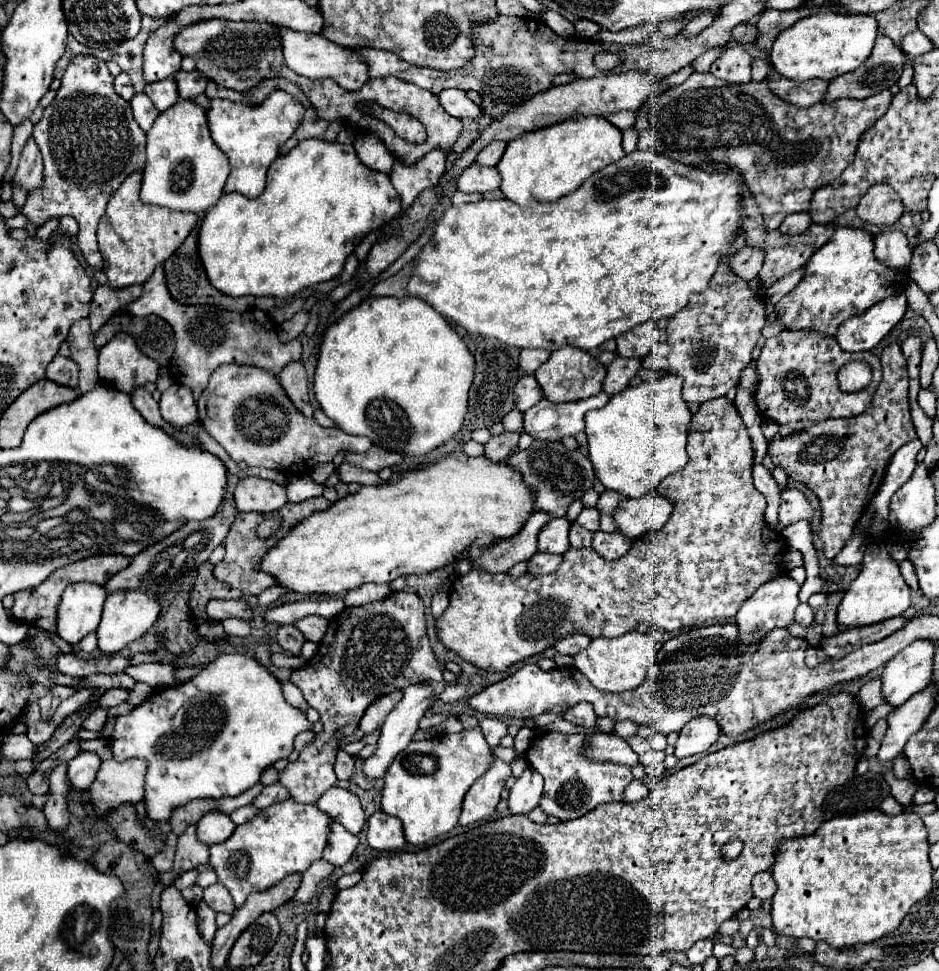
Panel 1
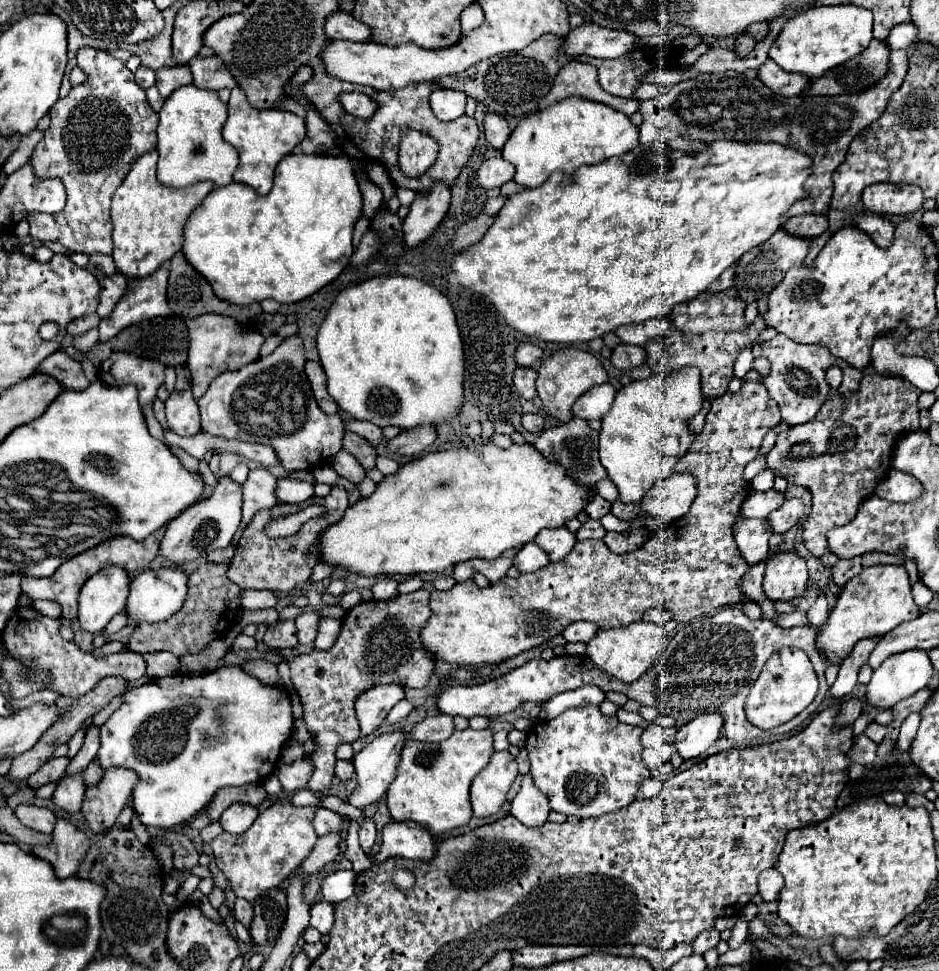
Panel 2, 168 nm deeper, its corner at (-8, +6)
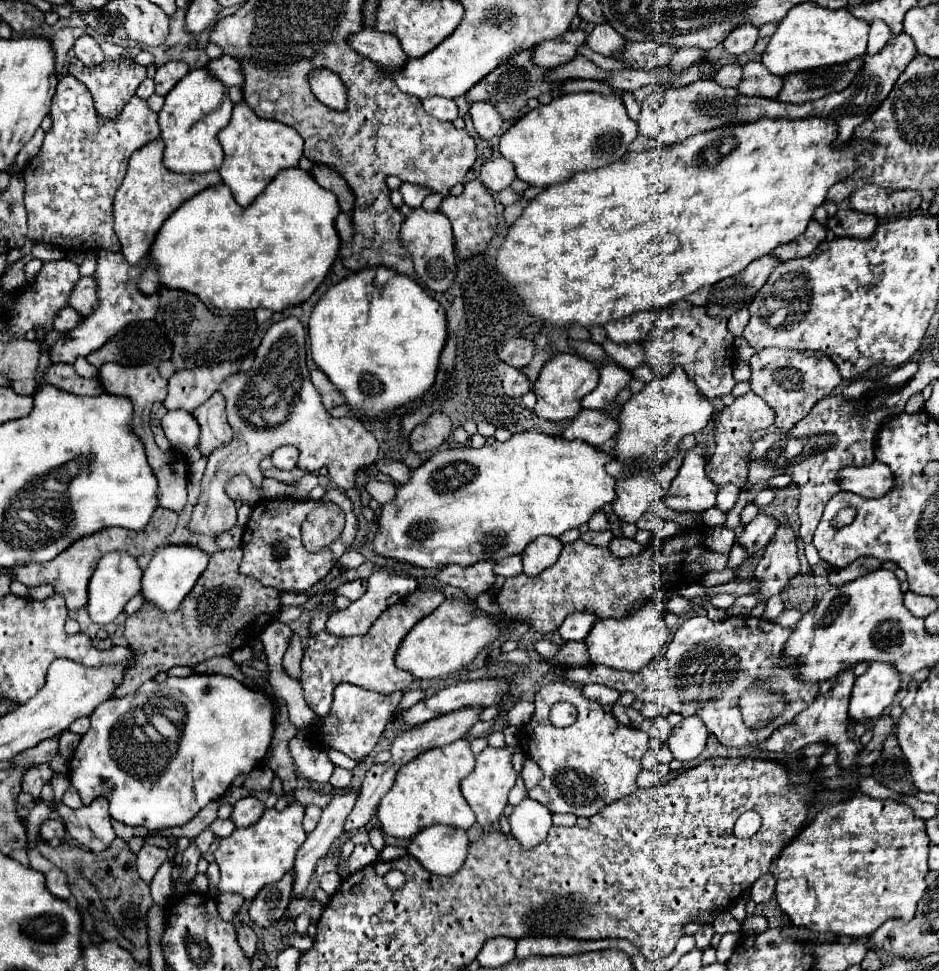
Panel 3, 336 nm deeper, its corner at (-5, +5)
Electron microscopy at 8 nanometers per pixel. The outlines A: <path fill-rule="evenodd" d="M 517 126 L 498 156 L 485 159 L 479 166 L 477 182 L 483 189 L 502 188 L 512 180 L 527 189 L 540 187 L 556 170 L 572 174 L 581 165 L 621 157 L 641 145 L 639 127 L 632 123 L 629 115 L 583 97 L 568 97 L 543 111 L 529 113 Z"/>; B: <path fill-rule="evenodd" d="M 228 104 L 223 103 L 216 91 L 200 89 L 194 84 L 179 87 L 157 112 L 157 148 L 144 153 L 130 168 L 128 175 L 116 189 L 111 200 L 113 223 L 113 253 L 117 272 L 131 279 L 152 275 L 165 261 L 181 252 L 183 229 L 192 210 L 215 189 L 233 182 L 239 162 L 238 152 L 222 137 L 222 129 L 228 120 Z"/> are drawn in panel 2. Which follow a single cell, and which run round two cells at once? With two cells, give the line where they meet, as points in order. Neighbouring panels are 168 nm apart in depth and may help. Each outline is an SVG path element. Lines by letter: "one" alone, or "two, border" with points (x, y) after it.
A: two, border (500, 152), (515, 169), (513, 180)
B: two, border (157, 148), (156, 176), (163, 184), (182, 188), (210, 180), (215, 186)

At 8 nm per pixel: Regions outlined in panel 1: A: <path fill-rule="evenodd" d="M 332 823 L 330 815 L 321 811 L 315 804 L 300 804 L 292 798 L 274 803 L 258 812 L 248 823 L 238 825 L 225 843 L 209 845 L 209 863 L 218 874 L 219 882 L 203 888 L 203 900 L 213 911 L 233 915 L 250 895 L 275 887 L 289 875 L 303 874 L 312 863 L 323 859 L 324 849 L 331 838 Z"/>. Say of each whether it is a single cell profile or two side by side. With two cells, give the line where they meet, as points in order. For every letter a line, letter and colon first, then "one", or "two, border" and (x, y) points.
A: two, border (218, 882), (228, 891), (235, 909)

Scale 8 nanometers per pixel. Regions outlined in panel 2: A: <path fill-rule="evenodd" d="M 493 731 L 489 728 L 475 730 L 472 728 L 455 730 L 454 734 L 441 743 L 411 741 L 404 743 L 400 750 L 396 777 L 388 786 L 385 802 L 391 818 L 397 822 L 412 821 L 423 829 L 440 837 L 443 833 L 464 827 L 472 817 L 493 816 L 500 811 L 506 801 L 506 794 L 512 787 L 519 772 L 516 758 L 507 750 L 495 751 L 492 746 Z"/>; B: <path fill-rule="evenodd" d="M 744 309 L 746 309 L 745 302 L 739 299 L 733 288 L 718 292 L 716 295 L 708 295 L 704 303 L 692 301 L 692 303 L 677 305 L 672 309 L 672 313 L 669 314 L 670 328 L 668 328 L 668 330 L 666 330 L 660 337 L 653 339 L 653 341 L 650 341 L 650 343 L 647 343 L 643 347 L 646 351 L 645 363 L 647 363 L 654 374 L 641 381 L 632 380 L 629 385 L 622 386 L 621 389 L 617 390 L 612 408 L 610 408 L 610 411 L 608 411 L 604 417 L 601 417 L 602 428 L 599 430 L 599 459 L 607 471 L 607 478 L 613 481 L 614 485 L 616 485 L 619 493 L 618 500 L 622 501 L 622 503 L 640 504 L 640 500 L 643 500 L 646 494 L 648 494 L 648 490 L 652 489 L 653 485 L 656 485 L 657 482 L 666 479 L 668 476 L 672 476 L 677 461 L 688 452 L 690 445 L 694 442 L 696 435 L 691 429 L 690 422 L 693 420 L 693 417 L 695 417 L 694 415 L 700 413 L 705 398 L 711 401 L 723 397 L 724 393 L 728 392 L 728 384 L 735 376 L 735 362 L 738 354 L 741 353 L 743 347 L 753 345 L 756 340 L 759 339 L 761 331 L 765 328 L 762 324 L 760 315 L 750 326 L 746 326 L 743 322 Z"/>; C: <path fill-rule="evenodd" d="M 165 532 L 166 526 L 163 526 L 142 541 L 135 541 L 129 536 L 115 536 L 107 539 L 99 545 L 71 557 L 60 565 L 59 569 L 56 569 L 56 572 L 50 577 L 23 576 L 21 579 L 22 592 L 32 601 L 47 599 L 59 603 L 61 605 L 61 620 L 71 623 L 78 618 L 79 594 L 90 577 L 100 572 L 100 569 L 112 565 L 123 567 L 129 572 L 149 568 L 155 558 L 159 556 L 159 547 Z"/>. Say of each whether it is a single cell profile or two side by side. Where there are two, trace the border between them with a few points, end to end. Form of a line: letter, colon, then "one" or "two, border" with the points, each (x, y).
A: two, border (494, 750), (489, 757), (489, 761), (473, 777), (469, 784), (469, 800), (473, 815)
B: two, border (654, 374), (666, 375), (686, 366), (694, 366), (700, 373), (700, 389), (705, 397)
C: one

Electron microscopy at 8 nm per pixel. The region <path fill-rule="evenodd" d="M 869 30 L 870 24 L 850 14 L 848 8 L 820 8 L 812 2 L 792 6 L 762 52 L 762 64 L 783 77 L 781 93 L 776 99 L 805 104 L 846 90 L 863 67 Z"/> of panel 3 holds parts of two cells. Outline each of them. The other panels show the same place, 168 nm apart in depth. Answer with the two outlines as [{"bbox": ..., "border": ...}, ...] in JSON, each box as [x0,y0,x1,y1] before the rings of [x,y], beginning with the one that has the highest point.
[{"bbox":[762,2,870,77],"border":[[[812,2],[796,4],[778,23],[762,52],[762,64],[776,76],[787,77],[797,71],[833,66],[866,55],[870,24],[850,14],[848,8],[820,8]]]},{"bbox":[776,55,865,104],"border":[[[862,55],[843,64],[797,71],[783,77],[781,93],[776,99],[791,104],[805,104],[846,90],[863,67],[864,60],[865,55]]]}]

